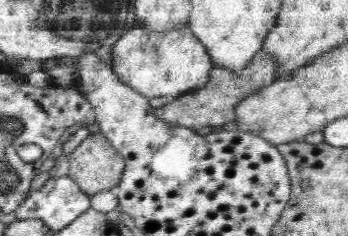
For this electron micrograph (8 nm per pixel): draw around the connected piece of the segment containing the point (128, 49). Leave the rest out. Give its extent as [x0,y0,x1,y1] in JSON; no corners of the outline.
[112,25,215,99]

